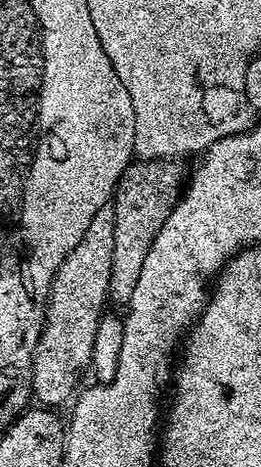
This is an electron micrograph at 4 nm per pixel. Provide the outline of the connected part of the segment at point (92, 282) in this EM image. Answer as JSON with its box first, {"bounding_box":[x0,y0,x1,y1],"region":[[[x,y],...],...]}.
{"bounding_box":[31,205,114,409],"region":[[[103,205],[98,215],[90,219],[90,227],[82,231],[82,239],[78,239],[74,251],[62,259],[52,280],[42,335],[32,356],[31,373],[33,398],[45,408],[56,409],[70,401],[80,371],[91,364],[95,332],[109,304],[107,288],[114,252],[114,217],[113,206]]]}

